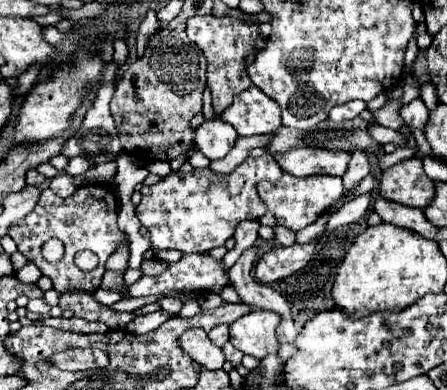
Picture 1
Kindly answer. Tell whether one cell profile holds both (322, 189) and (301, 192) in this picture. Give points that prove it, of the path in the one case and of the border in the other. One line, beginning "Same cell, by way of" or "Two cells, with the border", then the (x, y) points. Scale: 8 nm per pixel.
Same cell, by way of (312, 191)

